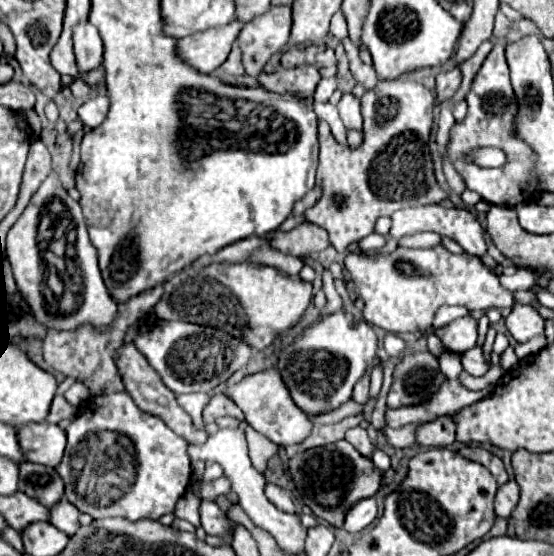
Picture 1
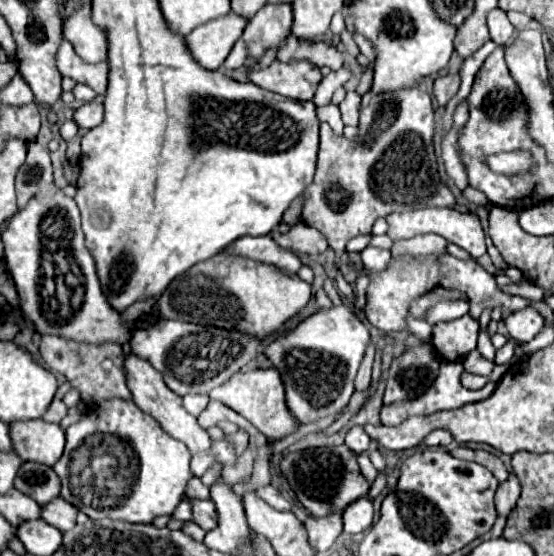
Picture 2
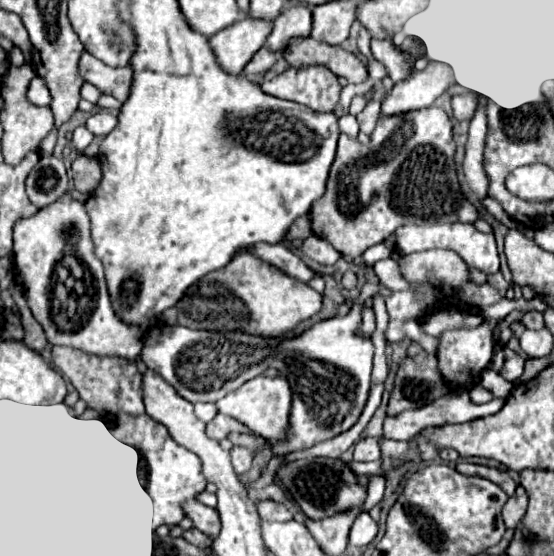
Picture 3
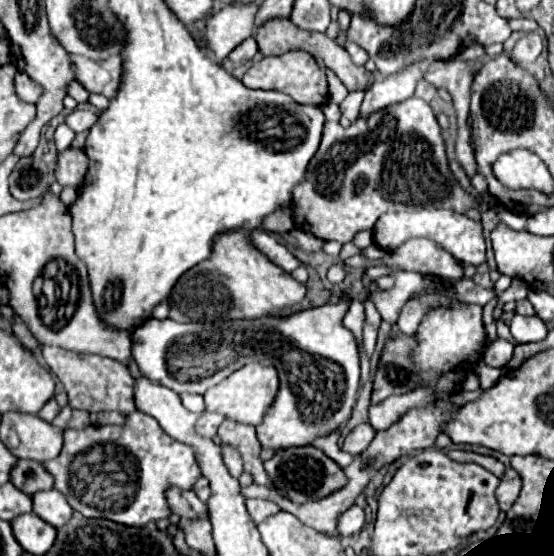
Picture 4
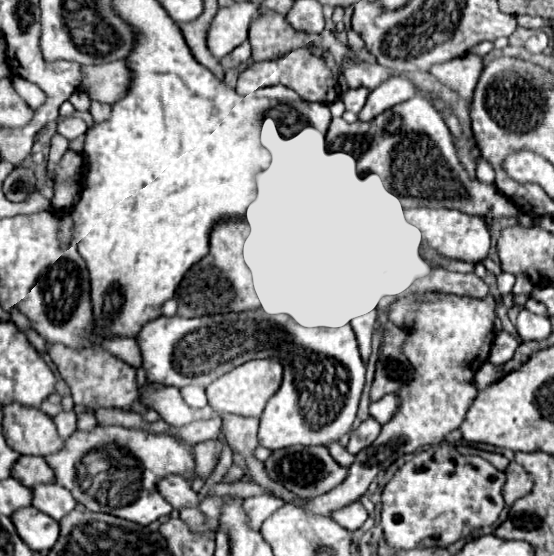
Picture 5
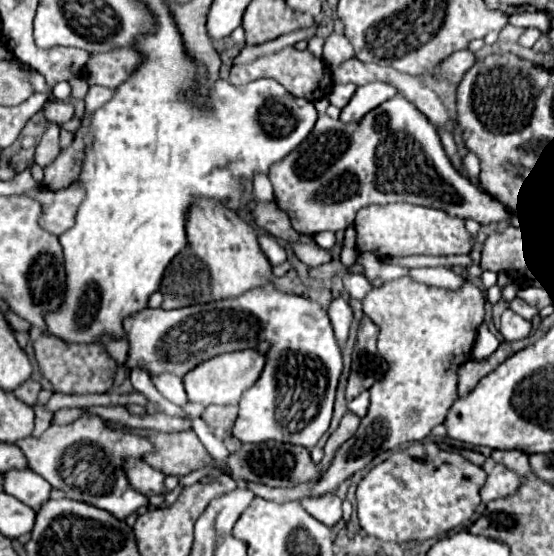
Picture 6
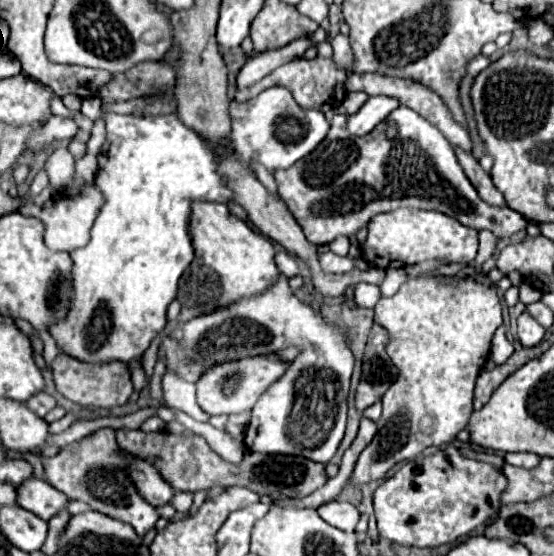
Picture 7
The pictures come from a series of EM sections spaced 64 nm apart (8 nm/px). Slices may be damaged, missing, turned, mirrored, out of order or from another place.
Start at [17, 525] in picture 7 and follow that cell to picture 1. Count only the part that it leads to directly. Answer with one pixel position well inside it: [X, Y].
[41, 541]

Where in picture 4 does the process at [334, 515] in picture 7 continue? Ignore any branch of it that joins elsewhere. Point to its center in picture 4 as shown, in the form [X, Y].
[350, 523]

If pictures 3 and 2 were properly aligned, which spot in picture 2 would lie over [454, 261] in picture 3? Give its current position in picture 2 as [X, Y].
[440, 247]

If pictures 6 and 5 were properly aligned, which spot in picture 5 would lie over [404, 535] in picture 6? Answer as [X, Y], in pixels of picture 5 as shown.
[428, 538]

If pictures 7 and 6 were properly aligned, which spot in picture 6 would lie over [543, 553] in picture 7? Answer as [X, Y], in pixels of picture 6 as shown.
[524, 548]

